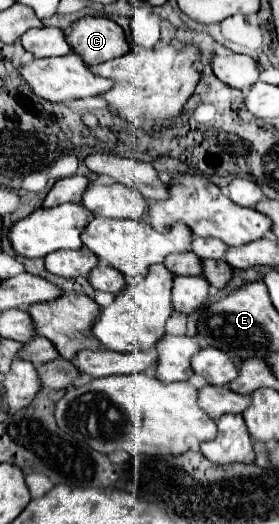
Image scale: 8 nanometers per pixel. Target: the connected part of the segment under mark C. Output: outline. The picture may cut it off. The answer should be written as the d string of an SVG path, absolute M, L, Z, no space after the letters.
M98 16L76 20L72 24L72 34L68 34L66 40L72 52L78 54L88 66L102 64L130 52L124 30L116 22Z

